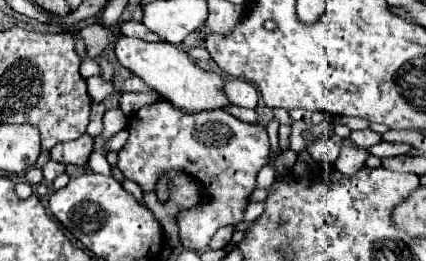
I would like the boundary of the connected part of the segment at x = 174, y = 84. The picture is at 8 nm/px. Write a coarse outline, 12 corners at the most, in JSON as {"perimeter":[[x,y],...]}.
{"perimeter":[[120,37],[114,55],[188,113],[226,109],[224,77],[172,43]]}

